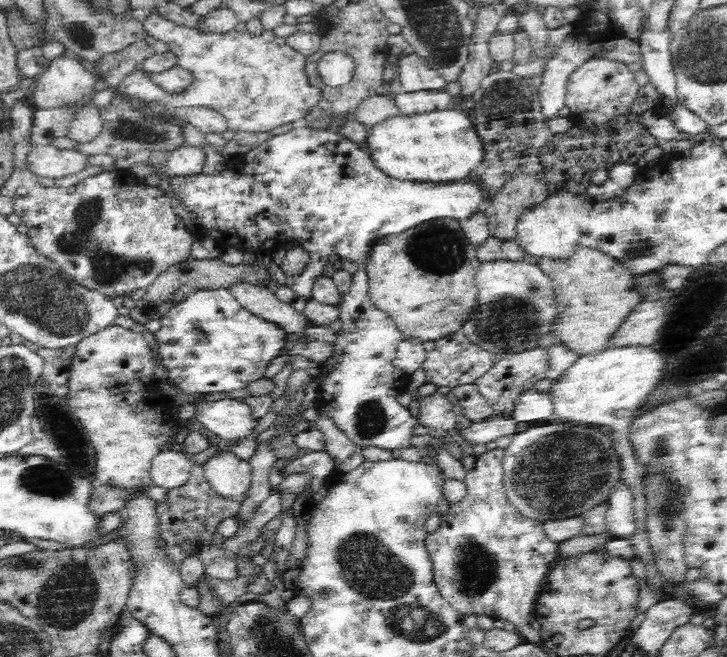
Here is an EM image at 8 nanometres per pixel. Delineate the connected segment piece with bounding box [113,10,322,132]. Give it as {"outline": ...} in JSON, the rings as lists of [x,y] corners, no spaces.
{"outline":[[[147,10],[143,15],[143,27],[150,36],[164,42],[168,50],[176,56],[176,65],[189,70],[194,75],[194,84],[180,94],[167,93],[152,80],[142,67],[136,67],[126,73],[124,80],[113,90],[145,102],[154,102],[166,108],[184,106],[203,106],[217,110],[226,119],[230,130],[234,132],[270,132],[284,124],[301,124],[306,114],[322,102],[322,89],[314,87],[306,73],[306,55],[294,50],[285,38],[276,36],[273,31],[250,33],[243,29],[234,29],[227,33],[203,32],[196,27],[189,27],[165,19],[158,11]]]}

